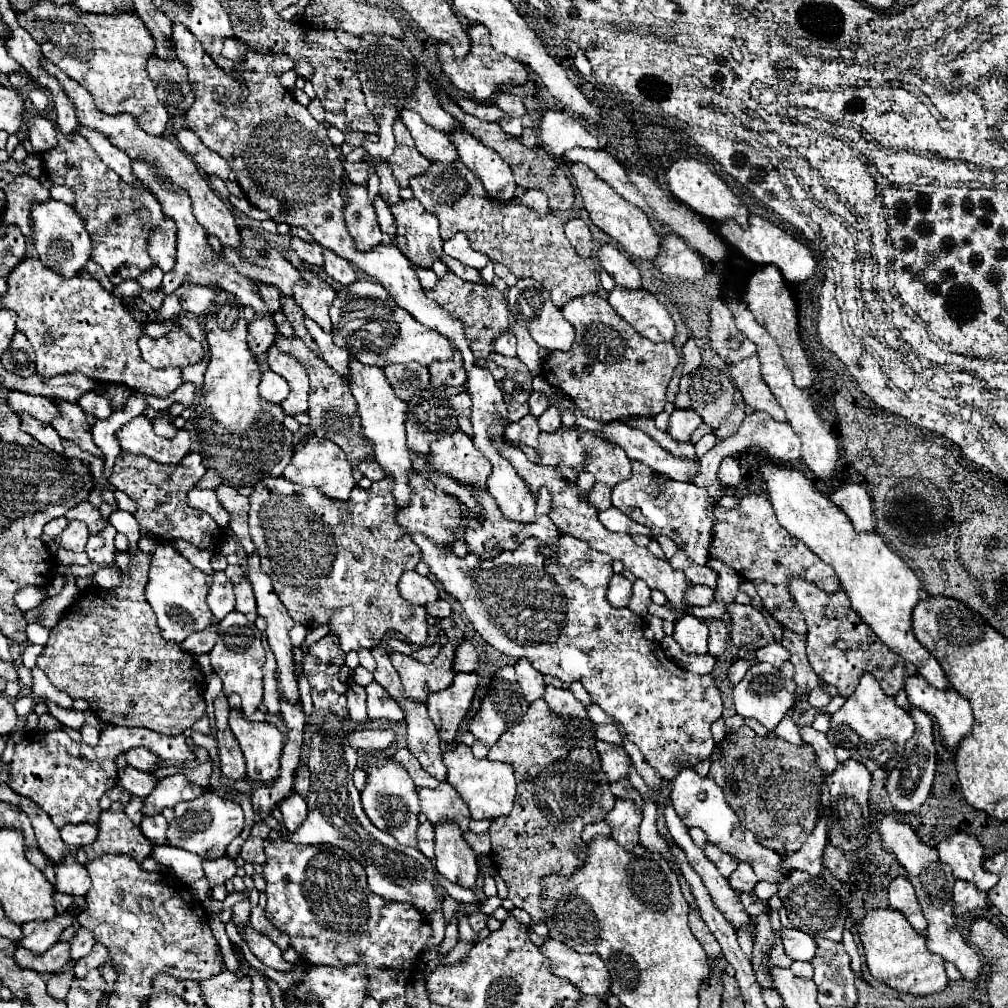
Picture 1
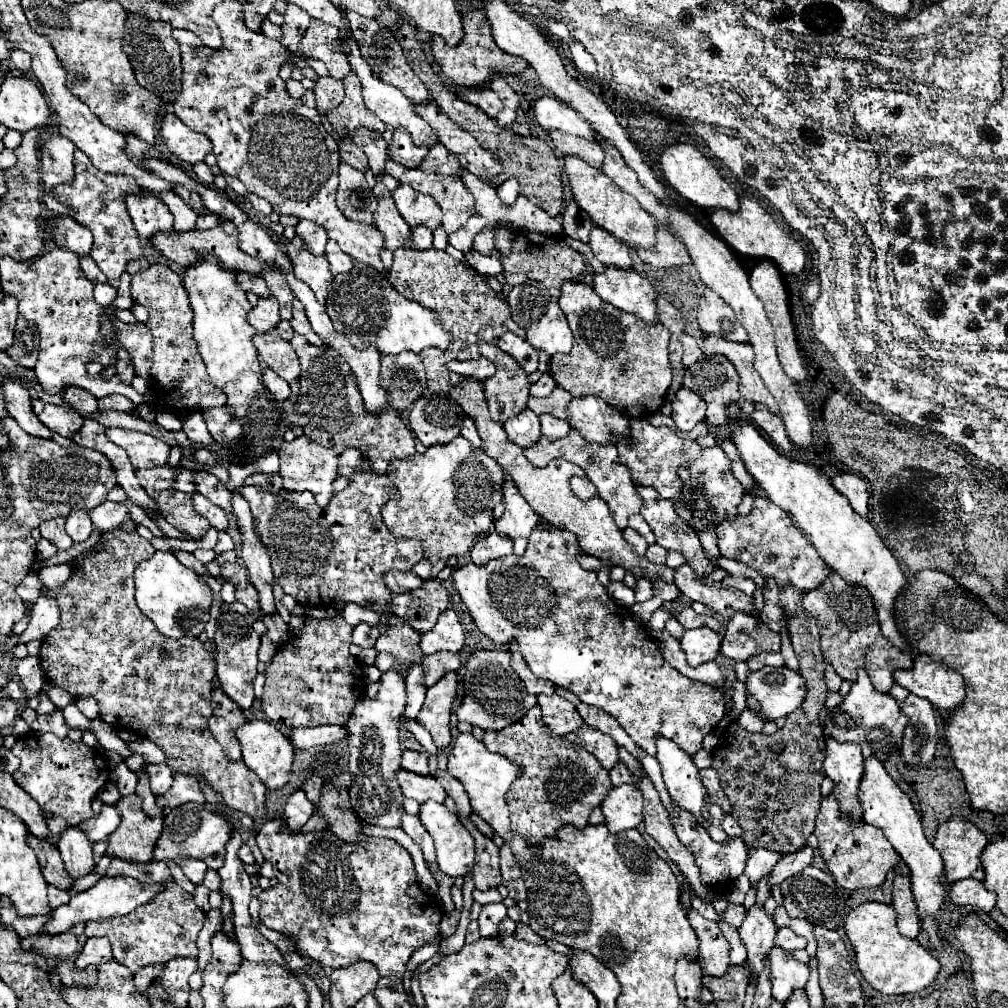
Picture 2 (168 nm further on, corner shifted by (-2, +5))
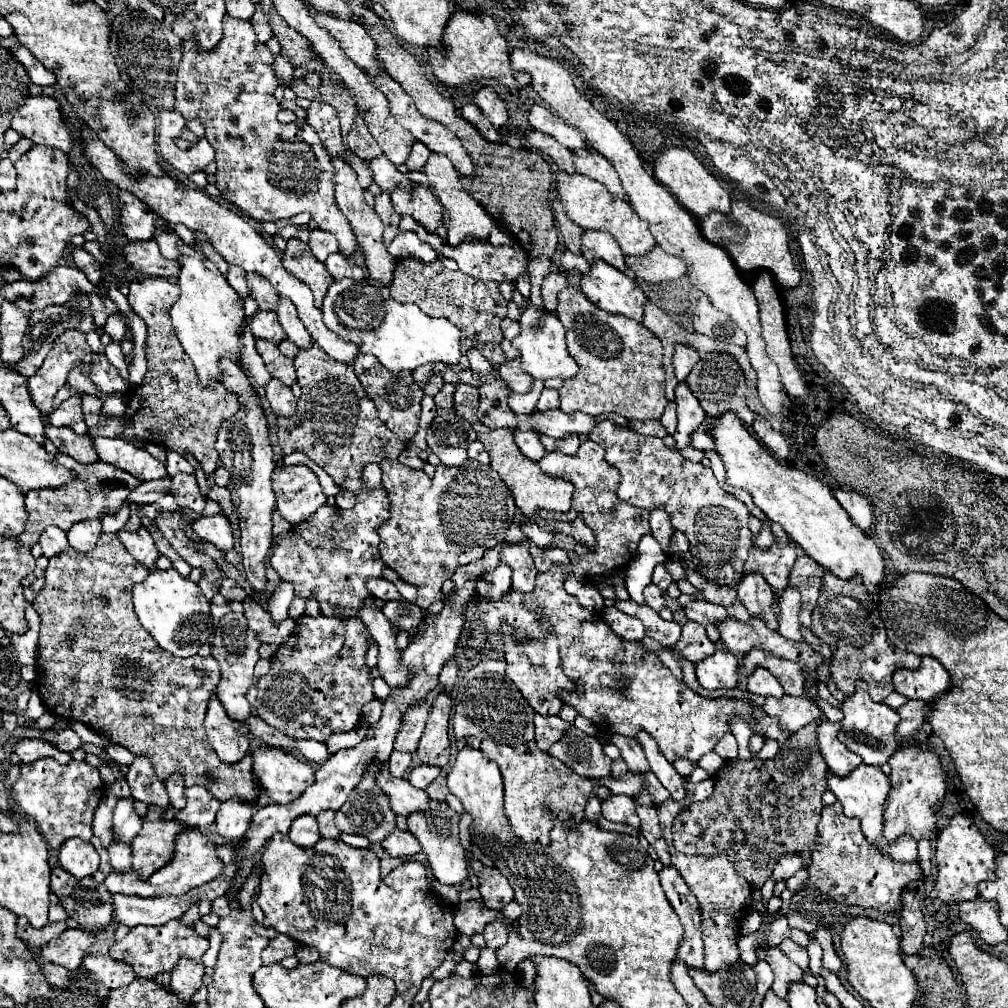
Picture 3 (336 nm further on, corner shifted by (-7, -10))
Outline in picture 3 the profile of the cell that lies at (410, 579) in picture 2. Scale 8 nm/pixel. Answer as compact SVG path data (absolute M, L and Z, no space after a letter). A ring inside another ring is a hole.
M369 579L369 583L365 583L371 591L371 595L375 599L381 599L381 601L397 601L401 599L397 587L385 579Z

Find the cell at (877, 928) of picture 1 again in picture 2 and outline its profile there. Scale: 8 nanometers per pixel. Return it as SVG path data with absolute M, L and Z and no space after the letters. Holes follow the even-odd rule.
M866 902L846 916L846 936L856 952L862 976L882 994L910 994L928 988L940 972L940 962L918 940L906 938L896 928L896 912L890 904Z

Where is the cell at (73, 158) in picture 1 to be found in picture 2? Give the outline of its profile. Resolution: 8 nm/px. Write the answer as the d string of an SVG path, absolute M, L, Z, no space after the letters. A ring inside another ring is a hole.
M74 156L74 176L72 182L52 186L52 194L60 204L72 208L72 218L86 226L94 234L94 244L90 256L98 264L98 268L108 276L108 284L118 288L120 276L126 272L130 260L138 260L144 256L144 248L140 238L136 236L134 224L126 210L128 192L142 192L136 180L120 174L106 174L92 166L88 156Z

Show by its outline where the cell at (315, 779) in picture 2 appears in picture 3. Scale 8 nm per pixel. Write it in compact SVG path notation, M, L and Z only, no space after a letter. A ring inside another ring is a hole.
M321 811L317 815L317 823L319 823L319 829L321 829L321 835L323 837L333 837L333 839L339 839L341 833L339 829L335 827L335 811Z

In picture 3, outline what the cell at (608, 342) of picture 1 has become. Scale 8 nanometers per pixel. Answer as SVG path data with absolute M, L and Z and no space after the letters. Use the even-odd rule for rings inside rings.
M567 287L557 295L557 319L565 327L567 351L577 361L579 371L559 389L565 413L583 411L589 415L617 413L631 419L661 419L665 399L665 371L661 367L661 341L633 319L601 311L579 289Z

